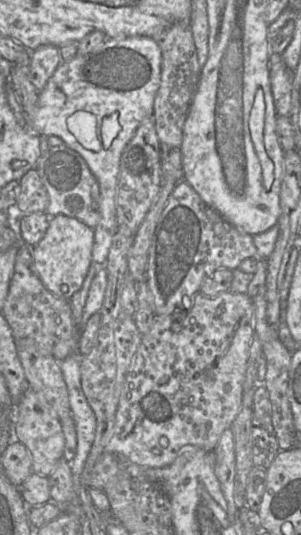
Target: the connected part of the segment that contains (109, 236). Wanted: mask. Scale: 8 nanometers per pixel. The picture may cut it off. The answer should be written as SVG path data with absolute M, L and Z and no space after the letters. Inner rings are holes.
M145 36L107 39L103 45L88 54L77 54L68 62L61 62L48 80L45 88L39 92L36 112L28 117L28 129L42 136L57 136L65 145L79 153L86 161L90 171L96 178L100 189L100 222L94 229L92 262L104 265L113 237L117 232L116 194L119 180L119 166L122 152L134 136L141 122L153 116L154 100L161 81L162 52L155 39ZM77 111L86 111L97 118L98 131L103 118L114 112L119 113L121 130L109 149L93 152L85 149L67 128L67 119Z

